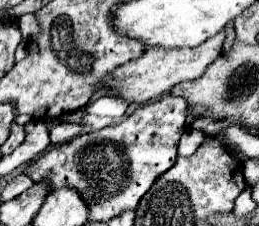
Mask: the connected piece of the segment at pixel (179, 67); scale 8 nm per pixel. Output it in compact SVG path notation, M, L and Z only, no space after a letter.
M221 30L217 36L205 40L205 44L199 44L197 48L149 48L139 60L133 60L131 64L125 64L109 76L109 84L103 84L105 88L113 88L115 96L121 96L129 102L147 102L163 92L169 92L175 84L185 82L185 80L195 80L199 78L207 66L217 60L223 52L223 42L227 38L227 32Z

